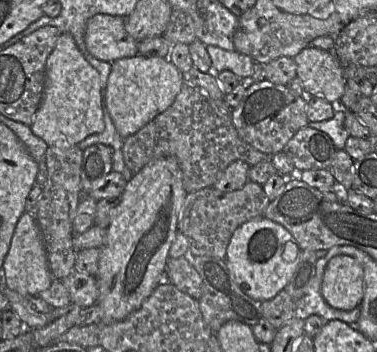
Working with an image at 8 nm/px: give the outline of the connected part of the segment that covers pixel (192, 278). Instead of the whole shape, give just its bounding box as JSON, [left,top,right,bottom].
[165,258,203,301]

